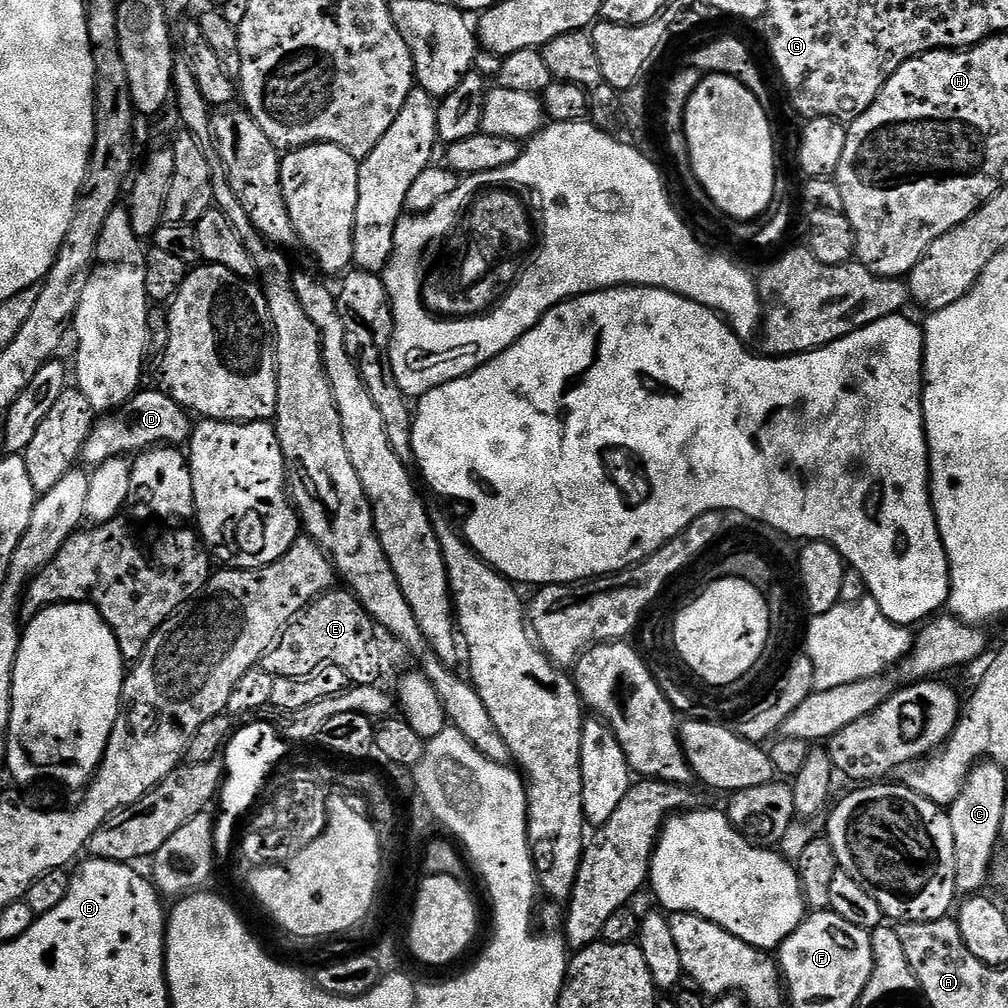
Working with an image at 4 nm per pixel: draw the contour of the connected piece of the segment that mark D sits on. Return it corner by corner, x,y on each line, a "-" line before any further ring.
163,390
157,392
137,391
132,399
115,409
114,414
104,414
93,423
84,443
83,463
95,466
114,456
127,457
128,452
139,454
157,446
184,446
189,443
194,427
193,417
174,398

